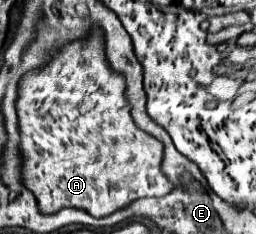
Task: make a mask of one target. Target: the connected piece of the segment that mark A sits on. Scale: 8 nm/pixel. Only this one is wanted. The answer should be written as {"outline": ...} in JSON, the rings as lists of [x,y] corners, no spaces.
{"outline":[[[94,25],[88,37],[70,41],[38,69],[22,75],[16,99],[22,155],[22,185],[34,193],[40,213],[56,213],[64,207],[84,209],[92,217],[106,217],[142,197],[164,197],[174,185],[162,173],[162,143],[138,129],[130,115],[124,75],[110,69],[104,53],[104,31]]]}

